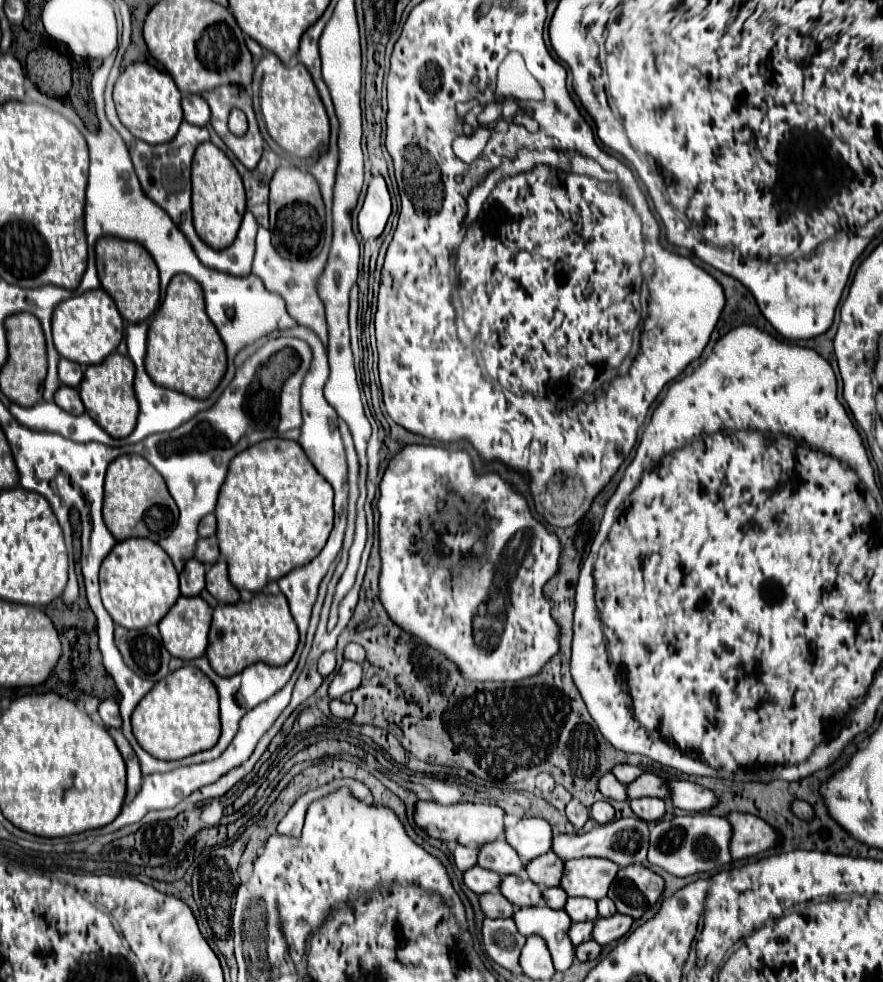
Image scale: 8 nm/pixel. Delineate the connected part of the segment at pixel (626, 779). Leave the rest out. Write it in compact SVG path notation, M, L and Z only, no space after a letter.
M616 765L616 767L612 769L612 773L614 773L624 785L628 785L628 783L632 783L636 777L640 777L644 771L642 771L640 767L634 767L634 765Z

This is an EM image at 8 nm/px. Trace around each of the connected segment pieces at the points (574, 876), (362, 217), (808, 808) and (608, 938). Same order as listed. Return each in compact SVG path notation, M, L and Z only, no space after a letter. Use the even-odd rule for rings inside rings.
M570 859L566 861L562 875L562 889L568 893L568 897L590 897L594 901L600 901L606 897L618 869L620 867L608 859Z
M380 173L372 175L372 181L366 191L364 205L358 213L358 229L364 239L376 239L382 235L386 221L392 211L390 193L386 187L386 181Z
M794 801L792 811L794 811L794 815L798 815L800 819L808 819L808 821L810 821L810 817L814 815L812 805L810 805L810 803L806 803L806 801Z
M616 913L616 915L606 917L606 919L598 917L594 931L592 931L592 939L596 939L600 945L608 945L608 943L624 937L630 931L632 923L634 923L634 919L626 917L622 913Z

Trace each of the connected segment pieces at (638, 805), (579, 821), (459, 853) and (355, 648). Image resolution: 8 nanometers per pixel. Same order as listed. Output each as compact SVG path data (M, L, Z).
M642 797L642 799L632 799L630 801L632 811L636 813L636 817L640 817L642 821L658 821L664 817L666 813L666 803L664 799L656 799L656 797Z
M572 799L568 805L566 805L566 817L570 819L570 823L576 827L576 829L582 829L584 823L590 819L590 811L586 805L582 805L578 799Z
M458 845L454 849L454 861L456 861L456 867L460 871L468 871L470 867L474 867L476 865L476 857L478 857L478 847Z
M350 643L344 651L344 657L350 659L350 661L356 661L356 663L362 663L366 653L364 653L364 647L362 645L356 645L356 643Z

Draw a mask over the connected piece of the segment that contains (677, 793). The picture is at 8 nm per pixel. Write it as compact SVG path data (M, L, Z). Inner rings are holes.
M672 781L672 803L684 811L708 811L716 803L716 795L696 783L690 781Z

